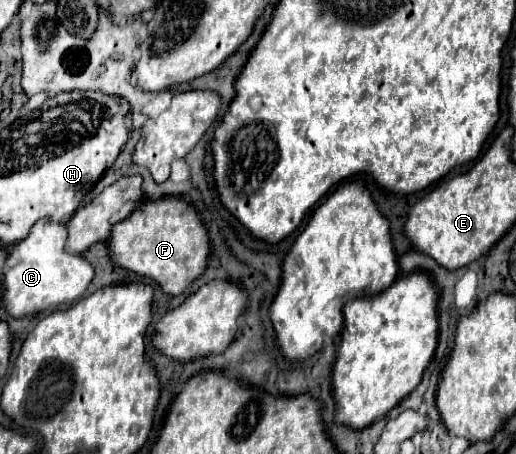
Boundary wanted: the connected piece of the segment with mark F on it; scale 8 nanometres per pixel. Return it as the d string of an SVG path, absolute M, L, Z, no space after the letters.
M165 196L139 204L129 218L117 222L111 228L107 252L117 266L155 280L167 296L179 296L203 274L209 260L209 238L199 214L185 200Z

